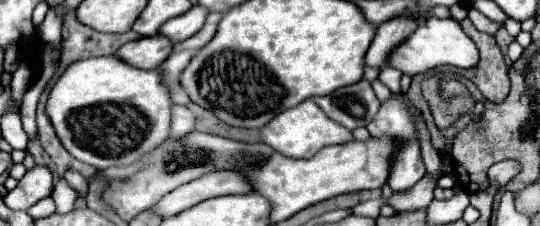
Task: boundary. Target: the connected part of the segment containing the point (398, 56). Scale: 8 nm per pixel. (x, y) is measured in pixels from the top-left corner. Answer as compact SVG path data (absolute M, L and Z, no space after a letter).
M428 16L400 46L400 50L392 50L392 58L388 58L388 66L396 68L404 74L420 74L436 66L458 66L458 68L472 68L478 62L478 48L476 44L462 32L460 24L454 18L436 18Z

